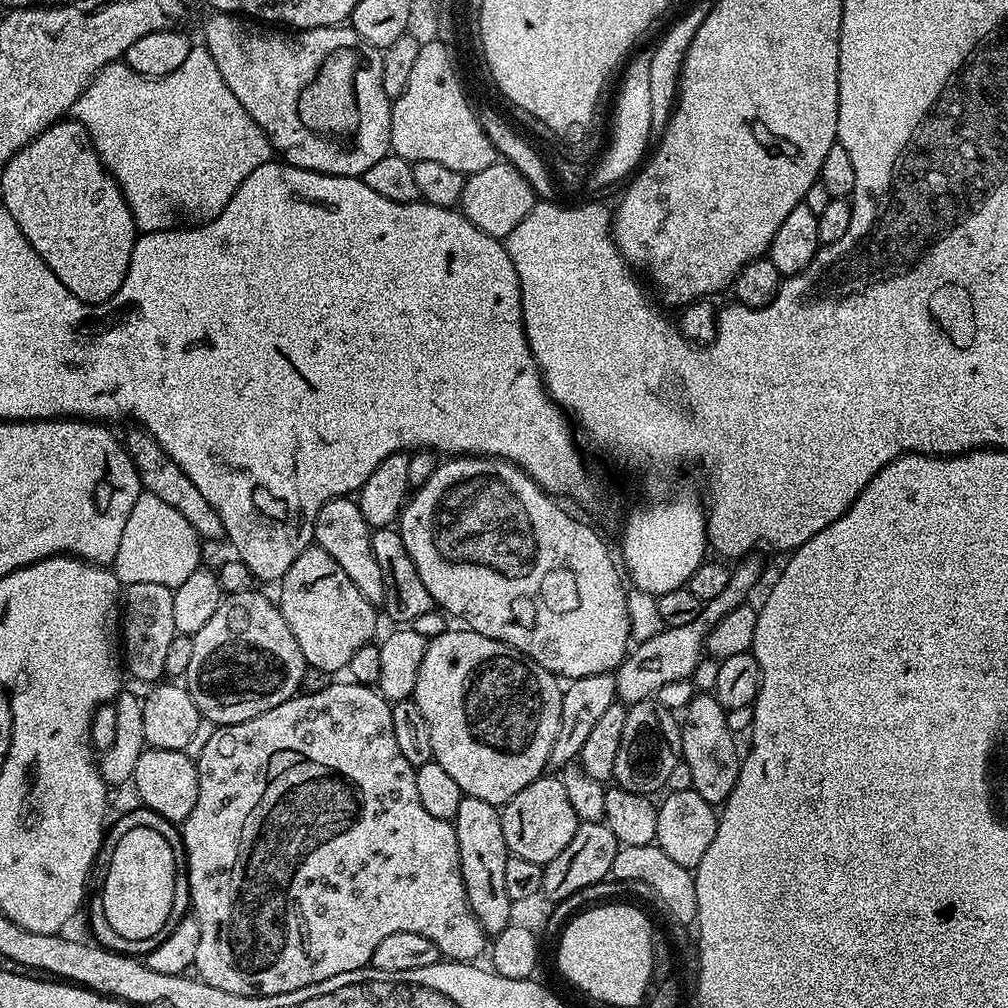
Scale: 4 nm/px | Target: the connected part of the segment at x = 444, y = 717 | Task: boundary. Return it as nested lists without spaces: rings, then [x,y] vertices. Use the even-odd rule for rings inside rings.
[[[449,630],[428,641],[414,699],[422,718],[426,718],[426,726],[430,726],[432,759],[458,782],[465,796],[503,806],[518,790],[526,790],[530,782],[545,775],[554,738],[558,738],[564,688],[554,673],[516,648],[471,630],[460,631],[464,632]]]

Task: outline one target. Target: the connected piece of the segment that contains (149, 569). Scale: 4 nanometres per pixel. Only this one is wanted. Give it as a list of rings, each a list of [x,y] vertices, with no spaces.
[[[141,491],[138,502],[134,502],[134,510],[130,510],[126,518],[126,526],[122,530],[122,542],[118,542],[114,571],[124,586],[158,582],[158,586],[174,590],[182,586],[182,582],[186,582],[186,578],[190,578],[190,574],[194,574],[196,568],[201,567],[200,547],[202,547],[200,535],[194,530],[194,526],[190,526],[190,522],[186,522],[186,518],[182,518],[182,514],[178,514],[178,510],[174,510],[174,506],[166,506],[162,498],[154,498],[154,494]]]

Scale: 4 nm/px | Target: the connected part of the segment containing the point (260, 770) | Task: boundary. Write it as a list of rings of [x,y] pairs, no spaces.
[[[347,682],[348,684],[329,683],[324,690],[317,693],[304,692],[291,696],[286,702],[250,718],[246,722],[237,724],[222,724],[216,726],[210,737],[210,742],[203,747],[200,757],[196,758],[196,773],[198,773],[198,802],[194,802],[194,810],[184,819],[182,825],[182,847],[187,857],[186,873],[188,872],[188,892],[192,895],[191,915],[195,917],[199,927],[201,938],[199,939],[198,954],[195,961],[196,976],[204,983],[214,986],[218,990],[226,990],[226,994],[238,994],[239,996],[277,996],[294,990],[302,990],[311,984],[322,982],[326,978],[334,978],[343,972],[353,972],[359,968],[367,968],[371,965],[372,955],[385,938],[390,934],[422,934],[422,938],[430,938],[434,946],[438,946],[441,957],[452,962],[472,962],[475,956],[485,955],[486,933],[484,927],[478,922],[478,918],[472,912],[472,907],[466,894],[466,886],[462,882],[462,870],[460,869],[460,855],[458,854],[458,842],[456,841],[456,829],[449,821],[442,818],[434,818],[434,814],[428,813],[418,798],[418,782],[416,781],[416,769],[406,758],[402,758],[402,750],[398,750],[398,742],[394,739],[394,718],[392,717],[392,704],[380,695],[375,687],[366,684]]]

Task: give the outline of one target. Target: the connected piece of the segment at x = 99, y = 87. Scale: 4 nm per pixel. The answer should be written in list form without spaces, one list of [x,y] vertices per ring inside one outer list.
[[[203,46],[192,47],[190,54],[186,54],[186,62],[182,62],[182,66],[178,66],[178,70],[174,70],[174,74],[165,76],[143,76],[130,70],[123,62],[107,64],[89,82],[88,89],[80,95],[78,102],[74,102],[71,115],[92,137],[101,162],[107,168],[108,175],[116,179],[116,185],[122,190],[132,211],[137,229],[141,233],[166,232],[169,228],[177,227],[183,221],[180,220],[183,216],[188,219],[185,220],[188,222],[197,221],[194,219],[198,214],[201,216],[198,219],[204,222],[214,219],[218,214],[222,214],[222,210],[228,205],[230,198],[238,190],[238,186],[242,182],[246,182],[246,178],[250,178],[250,174],[254,174],[254,170],[258,170],[258,166],[267,164],[274,156],[274,149],[268,140],[268,135],[252,121],[250,114],[246,114],[246,110],[242,110],[242,102],[238,102],[238,98],[234,98],[234,94],[230,94],[230,86],[226,86],[226,82],[222,82],[222,74],[218,74],[218,66],[214,63],[214,58],[210,58],[210,50]]]

